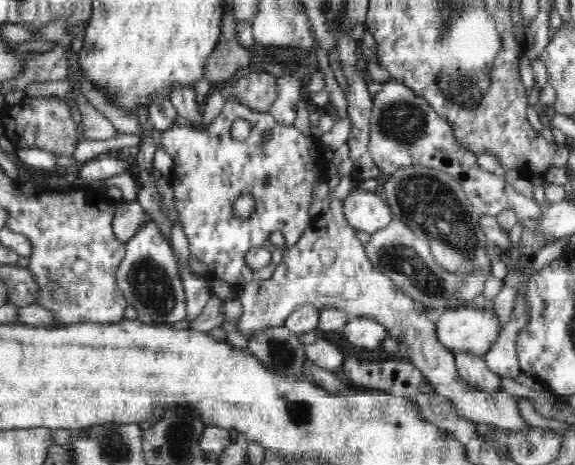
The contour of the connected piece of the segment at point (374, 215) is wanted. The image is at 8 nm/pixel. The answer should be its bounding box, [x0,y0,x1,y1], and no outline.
[343,188,392,234]

